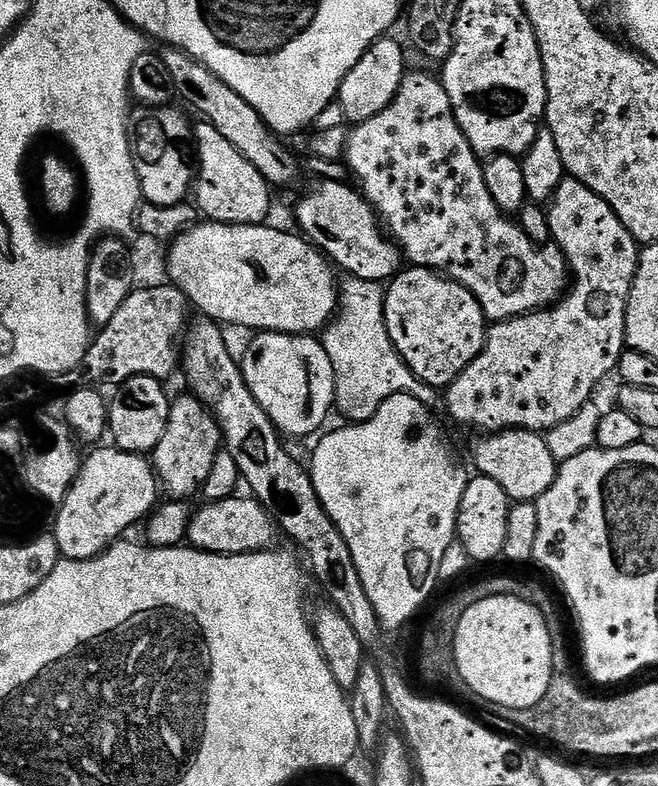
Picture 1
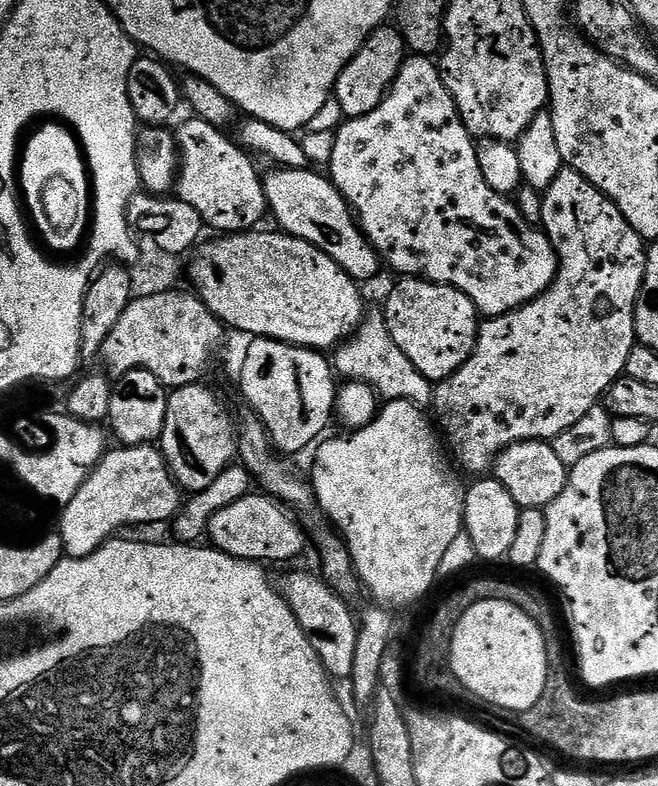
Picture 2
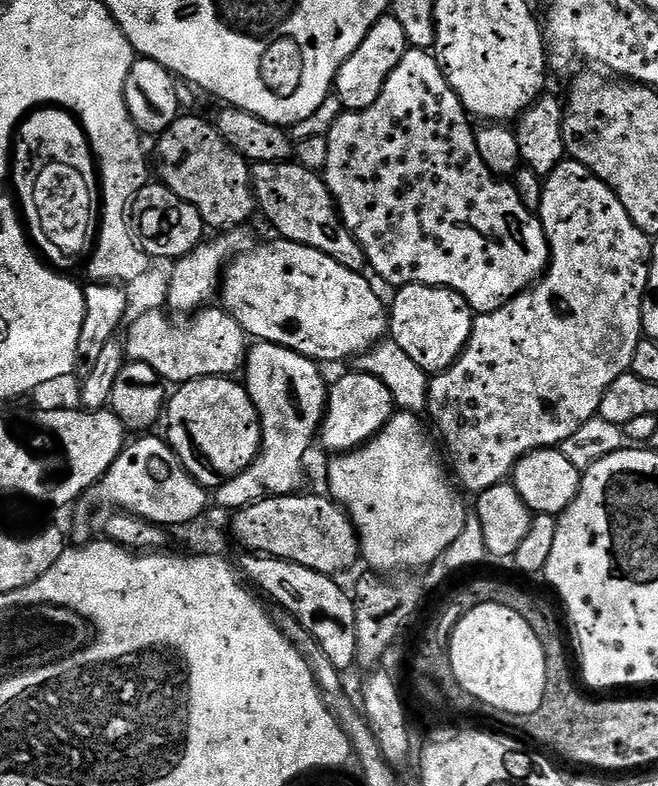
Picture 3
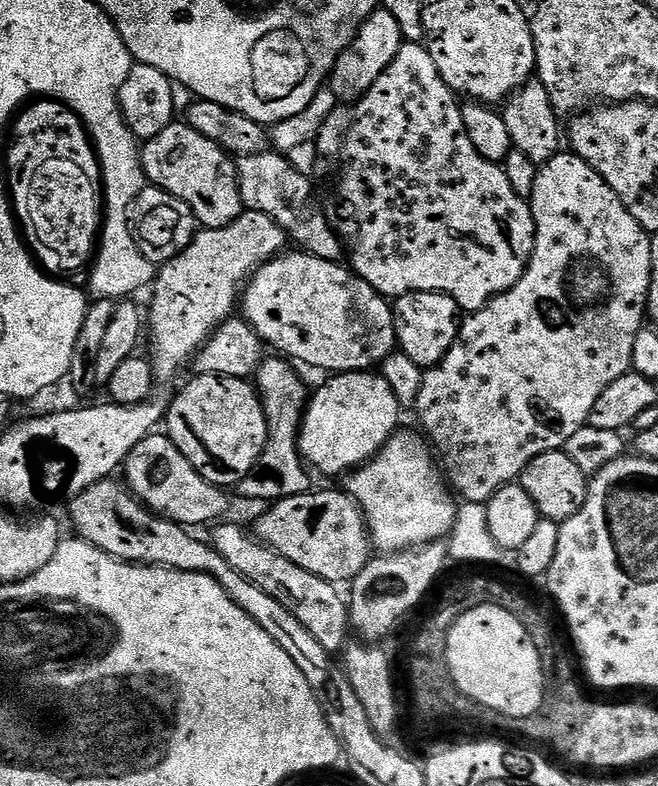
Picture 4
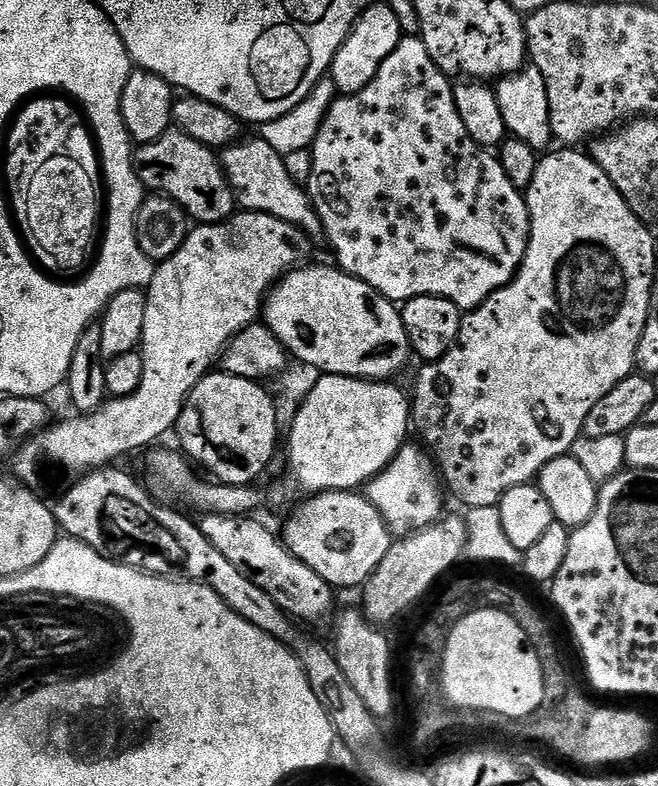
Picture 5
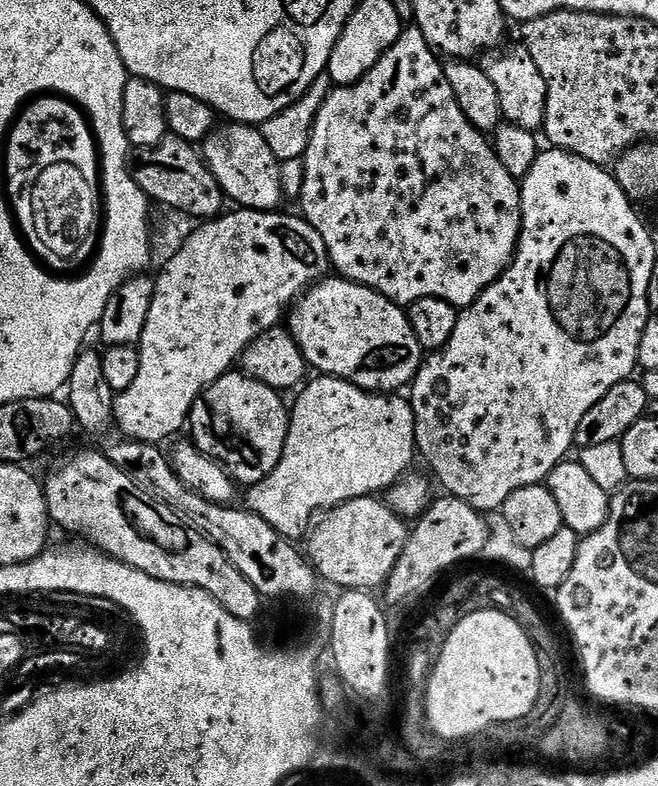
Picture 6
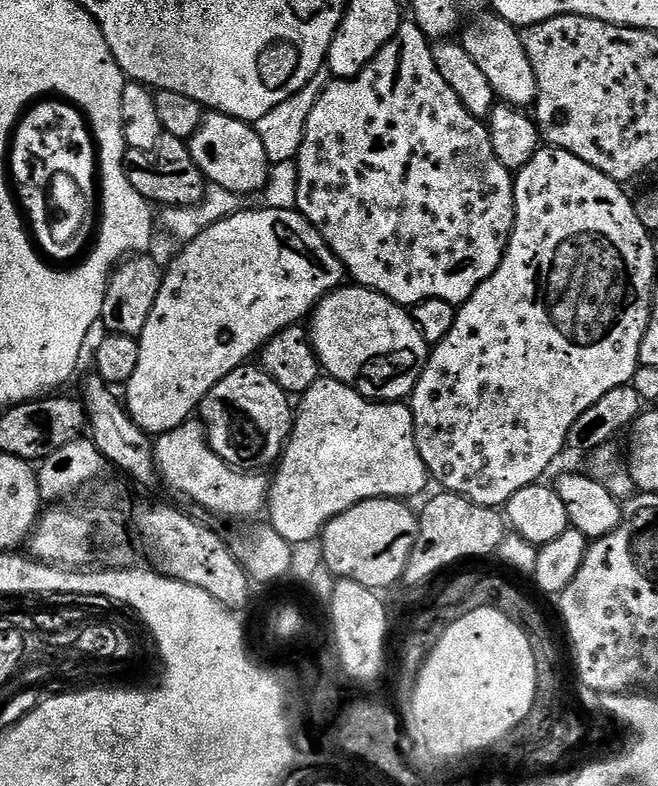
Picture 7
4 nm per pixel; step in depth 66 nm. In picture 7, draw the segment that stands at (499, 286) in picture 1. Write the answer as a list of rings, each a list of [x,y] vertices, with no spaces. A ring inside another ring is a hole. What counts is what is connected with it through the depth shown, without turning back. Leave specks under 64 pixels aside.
[[[401,23],[398,34],[394,34],[387,46],[354,79],[333,79],[310,113],[310,122],[306,122],[306,138],[302,138],[302,150],[296,155],[295,162],[298,166],[295,211],[301,212],[316,227],[318,234],[322,234],[336,257],[344,263],[345,273],[351,279],[353,276],[359,287],[374,290],[401,306],[415,306],[424,300],[445,300],[459,306],[472,297],[474,290],[478,290],[478,286],[482,286],[494,270],[498,270],[514,230],[514,176],[494,154],[489,125],[474,118],[474,114],[462,106],[458,94],[454,94],[454,90],[443,80],[442,74],[438,74],[438,66],[434,66],[432,57],[432,44],[416,23]]]

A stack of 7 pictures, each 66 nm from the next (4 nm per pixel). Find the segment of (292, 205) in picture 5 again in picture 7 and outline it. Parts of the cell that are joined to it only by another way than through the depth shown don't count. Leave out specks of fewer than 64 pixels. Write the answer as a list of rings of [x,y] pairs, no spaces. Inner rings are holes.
[[[209,111],[187,145],[208,184],[222,186],[222,190],[230,190],[237,198],[244,198],[251,192],[263,193],[268,185],[270,165],[266,149],[263,148],[262,138],[258,138],[255,127],[247,120],[227,116],[225,112]]]

